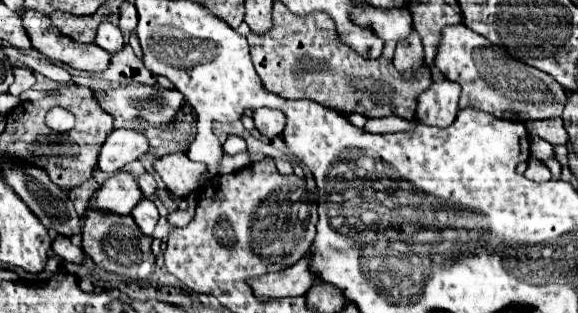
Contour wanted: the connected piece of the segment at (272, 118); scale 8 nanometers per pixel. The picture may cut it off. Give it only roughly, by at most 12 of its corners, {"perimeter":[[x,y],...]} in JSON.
{"perimeter":[[279,110],[253,112],[255,128],[269,138],[281,136],[287,118]]}

